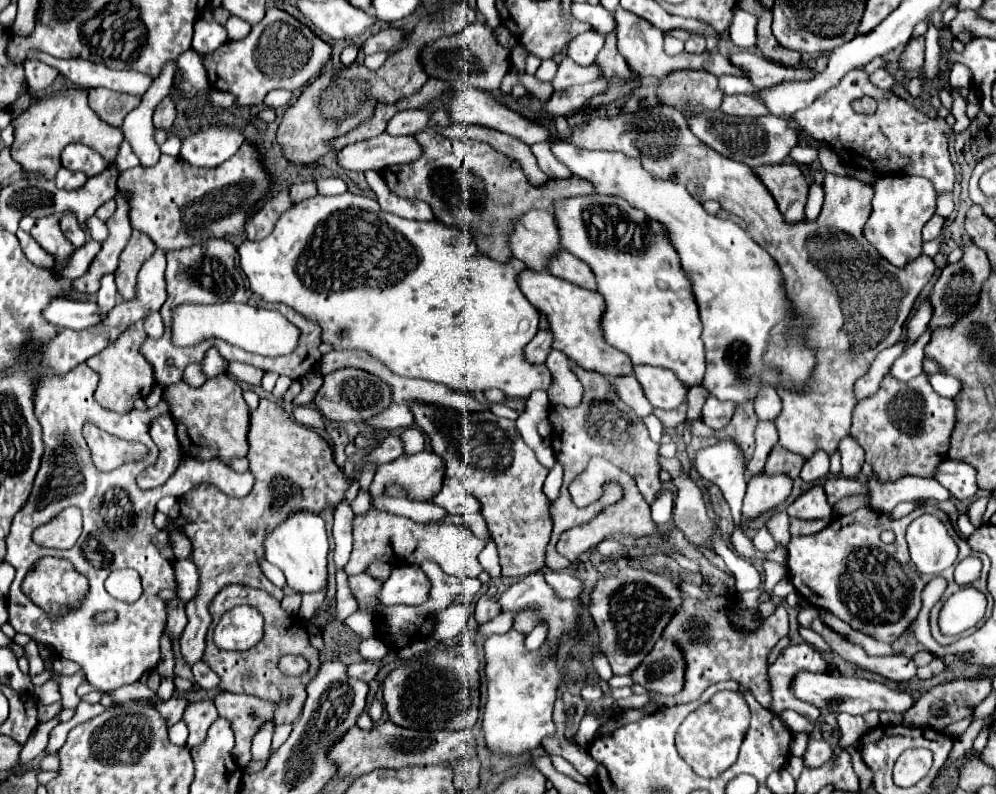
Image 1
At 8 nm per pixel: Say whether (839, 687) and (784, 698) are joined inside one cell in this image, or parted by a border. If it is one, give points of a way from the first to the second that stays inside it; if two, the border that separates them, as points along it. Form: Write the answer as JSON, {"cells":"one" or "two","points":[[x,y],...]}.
{"cells":"two","points":[[823,715],[821,710],[813,704],[797,699],[792,692],[792,686],[793,679],[801,671],[813,673],[829,672]]}

